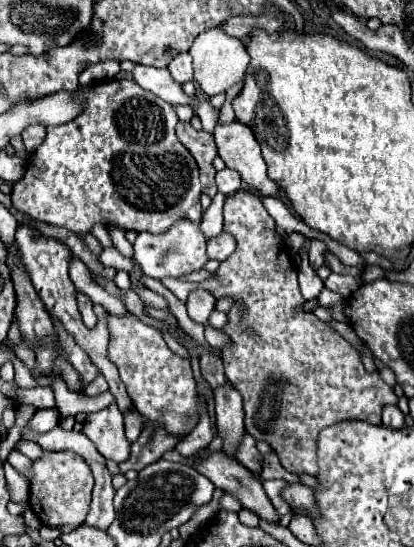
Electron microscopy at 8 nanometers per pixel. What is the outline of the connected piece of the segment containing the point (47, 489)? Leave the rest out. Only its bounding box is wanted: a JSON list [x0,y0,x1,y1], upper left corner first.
[30,451,94,527]

